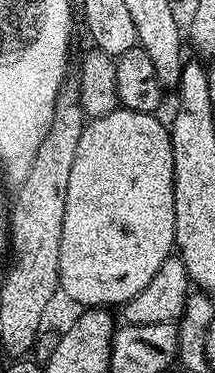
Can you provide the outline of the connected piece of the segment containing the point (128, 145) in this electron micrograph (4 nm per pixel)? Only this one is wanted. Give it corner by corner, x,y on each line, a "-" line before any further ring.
119,108
108,112
108,116
89,119
82,127
76,160
72,160
72,176
68,176
58,269
61,293
79,302
79,307
125,306
128,300
144,292
160,264
175,249
174,149
167,123
160,119
153,114

